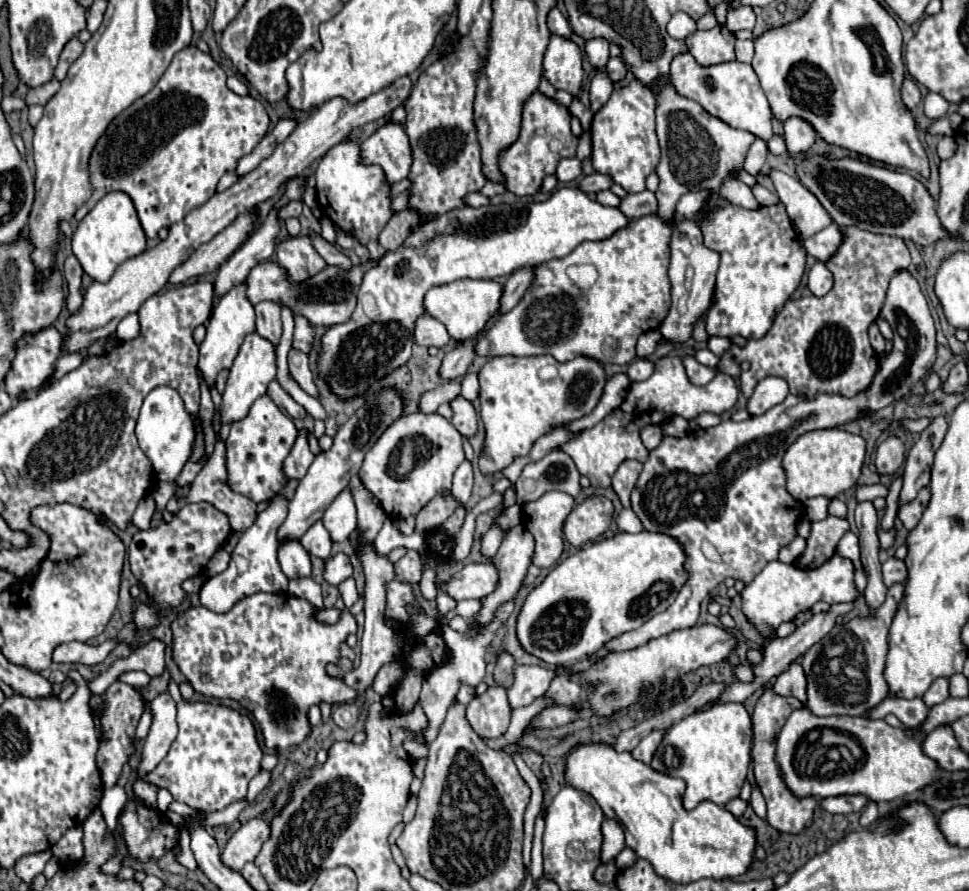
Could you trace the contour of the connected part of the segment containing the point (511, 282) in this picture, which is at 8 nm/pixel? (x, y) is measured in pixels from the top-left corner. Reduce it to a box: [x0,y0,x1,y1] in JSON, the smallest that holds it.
[501,266,535,314]

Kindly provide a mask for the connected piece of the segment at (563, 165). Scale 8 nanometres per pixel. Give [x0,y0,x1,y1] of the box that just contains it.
[555,158,581,182]

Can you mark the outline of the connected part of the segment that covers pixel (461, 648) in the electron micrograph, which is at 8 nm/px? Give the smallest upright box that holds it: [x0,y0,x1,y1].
[421,602,513,742]

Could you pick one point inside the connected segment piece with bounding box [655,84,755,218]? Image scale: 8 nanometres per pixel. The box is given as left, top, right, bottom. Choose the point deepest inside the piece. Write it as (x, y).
(698, 150)

